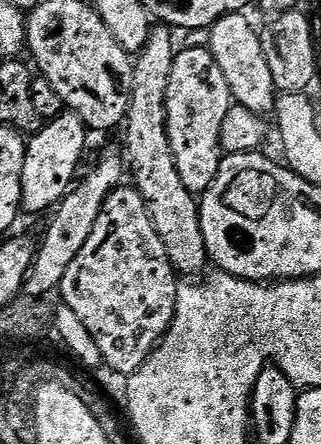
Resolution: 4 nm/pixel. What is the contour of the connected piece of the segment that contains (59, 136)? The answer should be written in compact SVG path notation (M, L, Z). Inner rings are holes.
M67 110L56 120L47 120L41 131L34 133L26 141L24 173L21 174L22 211L46 212L59 204L71 191L80 175L79 163L83 160L83 151L87 148L89 129L81 117Z

